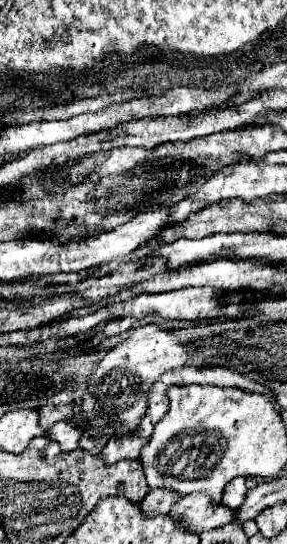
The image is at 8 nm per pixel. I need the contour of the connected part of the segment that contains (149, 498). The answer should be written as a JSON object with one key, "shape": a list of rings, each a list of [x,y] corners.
{"shape":[[[158,489],[158,491],[148,491],[148,495],[140,501],[140,509],[146,517],[150,515],[164,515],[170,511],[170,507],[176,503],[176,495],[170,495],[170,491],[166,489]]]}

